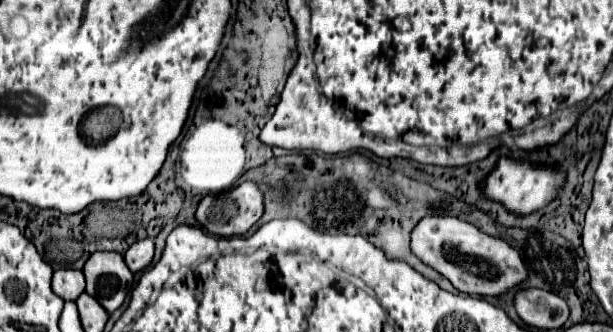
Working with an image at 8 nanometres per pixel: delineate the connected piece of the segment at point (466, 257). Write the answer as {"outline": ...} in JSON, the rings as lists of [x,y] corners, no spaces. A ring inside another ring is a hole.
{"outline":[[[425,216],[411,234],[411,250],[419,260],[441,272],[457,290],[469,296],[501,296],[529,276],[513,246],[453,216]]]}

